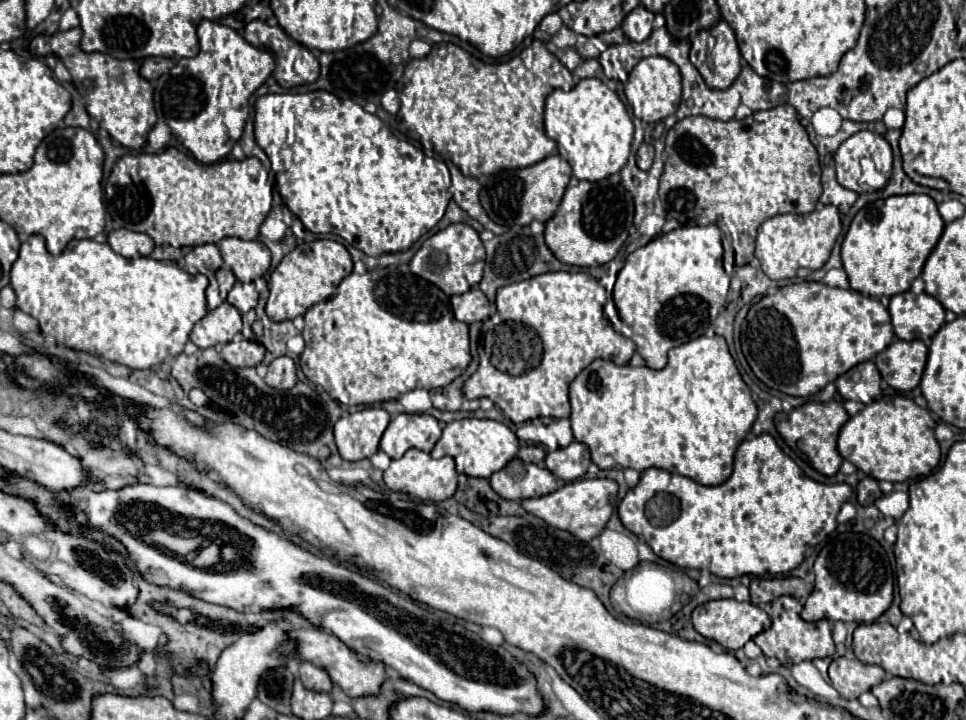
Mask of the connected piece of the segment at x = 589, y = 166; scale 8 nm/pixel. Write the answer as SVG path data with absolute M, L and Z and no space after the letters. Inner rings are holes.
M581 79L571 91L555 89L547 97L545 133L557 143L559 155L571 165L573 177L595 183L621 171L627 163L633 121L615 91L607 89L599 79Z

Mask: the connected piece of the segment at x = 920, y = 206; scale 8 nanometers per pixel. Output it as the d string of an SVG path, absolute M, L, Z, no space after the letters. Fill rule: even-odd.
M893 195L867 203L853 217L841 245L843 269L851 289L871 297L893 297L907 291L911 281L921 275L923 263L939 241L943 227L945 223L929 195Z

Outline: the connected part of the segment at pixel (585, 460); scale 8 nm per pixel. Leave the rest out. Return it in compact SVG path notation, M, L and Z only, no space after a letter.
M573 441L565 449L557 449L553 453L547 453L545 467L563 481L575 481L581 475L585 475L587 467L591 465L589 449L583 443Z

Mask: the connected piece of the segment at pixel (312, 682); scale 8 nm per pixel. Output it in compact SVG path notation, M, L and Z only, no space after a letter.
M301 661L299 663L299 675L301 675L301 681L307 689L329 693L331 687L333 687L333 681L327 675L327 671L323 667L317 667L311 661Z

